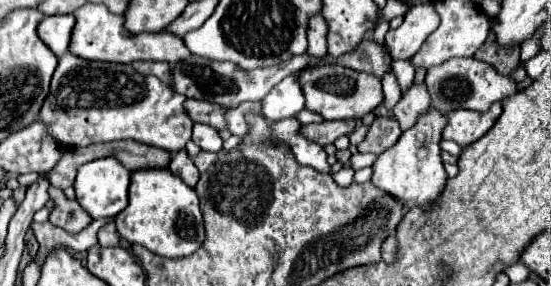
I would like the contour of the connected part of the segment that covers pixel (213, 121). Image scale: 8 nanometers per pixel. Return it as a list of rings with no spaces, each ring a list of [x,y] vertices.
[[[195,99],[185,100],[185,112],[193,122],[203,122],[213,126],[215,130],[227,130],[225,126],[225,110],[227,106],[217,106],[215,102],[197,102]]]

